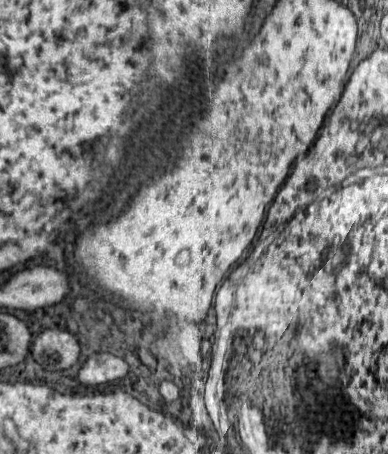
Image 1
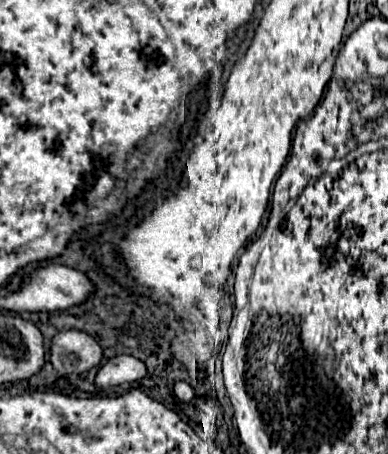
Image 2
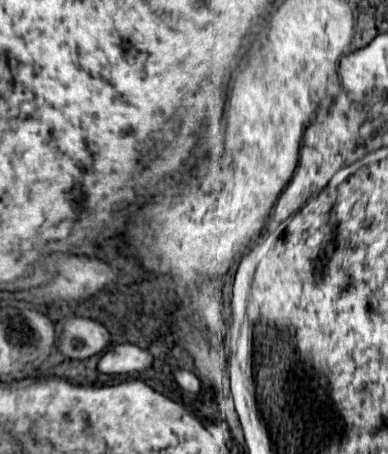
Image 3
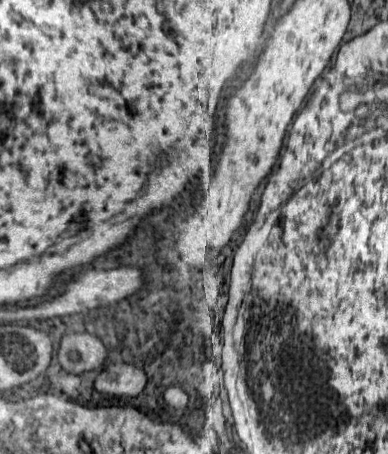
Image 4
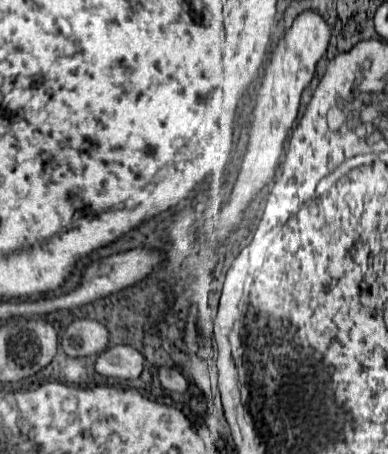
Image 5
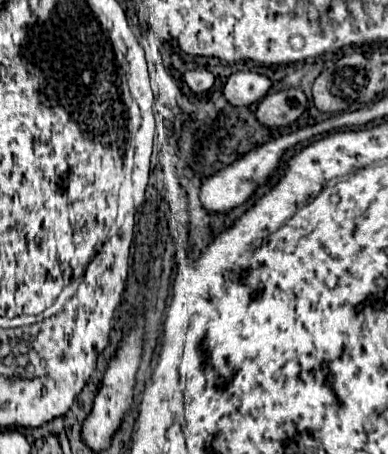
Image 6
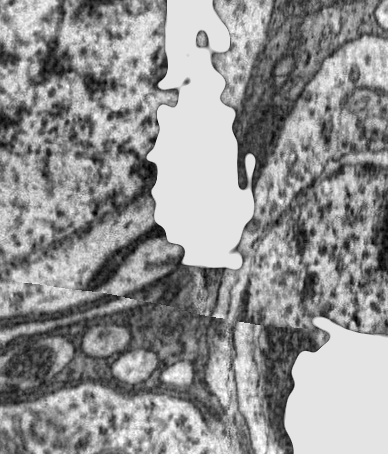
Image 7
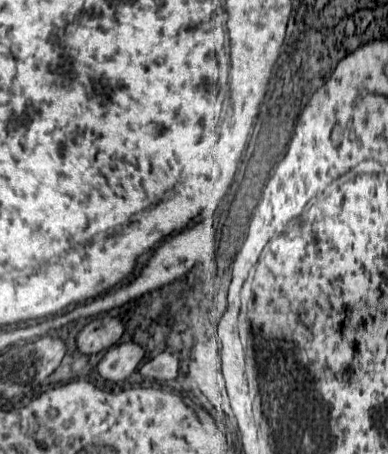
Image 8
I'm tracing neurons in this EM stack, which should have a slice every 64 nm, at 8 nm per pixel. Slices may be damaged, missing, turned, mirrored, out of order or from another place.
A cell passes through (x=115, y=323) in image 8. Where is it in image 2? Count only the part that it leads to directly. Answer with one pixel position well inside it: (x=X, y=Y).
(x=74, y=353)

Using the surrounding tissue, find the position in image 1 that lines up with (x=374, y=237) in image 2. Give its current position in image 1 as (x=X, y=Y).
(x=383, y=240)

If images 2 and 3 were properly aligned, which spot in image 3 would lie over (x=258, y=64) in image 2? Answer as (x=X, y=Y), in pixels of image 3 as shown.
(x=263, y=60)

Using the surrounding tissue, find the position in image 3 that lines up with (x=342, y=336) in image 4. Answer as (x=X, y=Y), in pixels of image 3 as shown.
(x=341, y=351)

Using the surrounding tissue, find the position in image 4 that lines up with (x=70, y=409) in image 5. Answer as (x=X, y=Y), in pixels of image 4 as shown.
(x=68, y=423)

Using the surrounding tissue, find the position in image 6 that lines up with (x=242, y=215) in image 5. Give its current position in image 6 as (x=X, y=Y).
(x=148, y=241)

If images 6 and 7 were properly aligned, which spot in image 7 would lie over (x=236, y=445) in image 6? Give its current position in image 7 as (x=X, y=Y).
(x=157, y=5)

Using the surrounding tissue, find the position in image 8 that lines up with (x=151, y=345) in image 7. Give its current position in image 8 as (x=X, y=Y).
(x=140, y=337)

